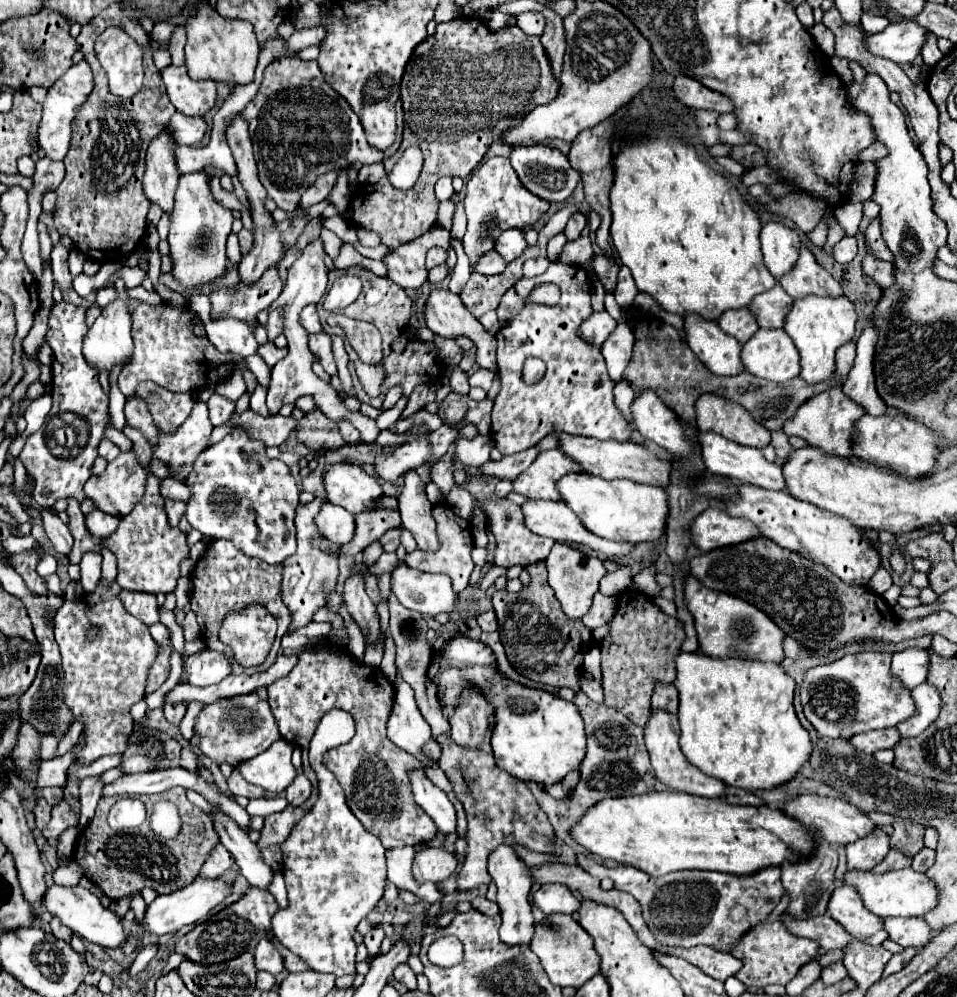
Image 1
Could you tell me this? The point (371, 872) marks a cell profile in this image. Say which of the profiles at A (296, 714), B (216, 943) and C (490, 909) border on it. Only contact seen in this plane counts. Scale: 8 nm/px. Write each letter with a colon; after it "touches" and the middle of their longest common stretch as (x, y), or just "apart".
A: touches (334, 776)
B: touches (272, 918)
C: apart

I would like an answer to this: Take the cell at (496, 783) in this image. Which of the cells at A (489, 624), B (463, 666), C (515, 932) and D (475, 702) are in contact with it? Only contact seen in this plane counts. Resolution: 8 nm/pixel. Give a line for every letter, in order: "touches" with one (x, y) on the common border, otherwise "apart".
A: apart
B: touches (498, 765)
C: touches (497, 847)
D: touches (467, 747)

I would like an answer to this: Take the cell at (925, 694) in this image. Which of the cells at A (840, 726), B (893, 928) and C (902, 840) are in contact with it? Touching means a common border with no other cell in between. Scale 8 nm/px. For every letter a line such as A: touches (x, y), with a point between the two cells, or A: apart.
A: touches (912, 714)
B: apart
C: apart

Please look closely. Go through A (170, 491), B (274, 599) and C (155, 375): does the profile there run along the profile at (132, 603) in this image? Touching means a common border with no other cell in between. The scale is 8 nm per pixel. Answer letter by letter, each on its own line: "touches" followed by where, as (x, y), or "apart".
A: apart
B: apart
C: apart

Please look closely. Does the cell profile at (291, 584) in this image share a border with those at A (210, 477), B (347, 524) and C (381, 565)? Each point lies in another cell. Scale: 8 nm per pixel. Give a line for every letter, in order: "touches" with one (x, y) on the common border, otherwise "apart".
A: touches (295, 534)
B: touches (317, 525)
C: apart

